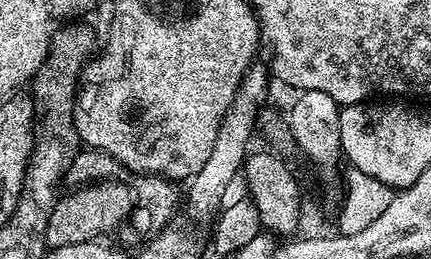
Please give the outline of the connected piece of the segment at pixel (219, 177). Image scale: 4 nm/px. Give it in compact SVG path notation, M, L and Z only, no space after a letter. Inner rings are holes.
M254 62L245 72L243 81L219 125L215 145L211 149L211 157L207 157L203 169L199 169L199 173L192 176L191 182L188 184L190 187L189 191L187 187L187 211L189 207L191 214L198 215L201 219L207 218L208 215L213 217L218 214L219 208L226 198L226 196L224 197L225 187L232 185L236 175L238 178L247 158L247 152L250 150L250 148L248 149L249 138L252 137L253 131L255 135L259 116L266 106L265 94L269 91L269 83L271 84L271 72L264 62Z

